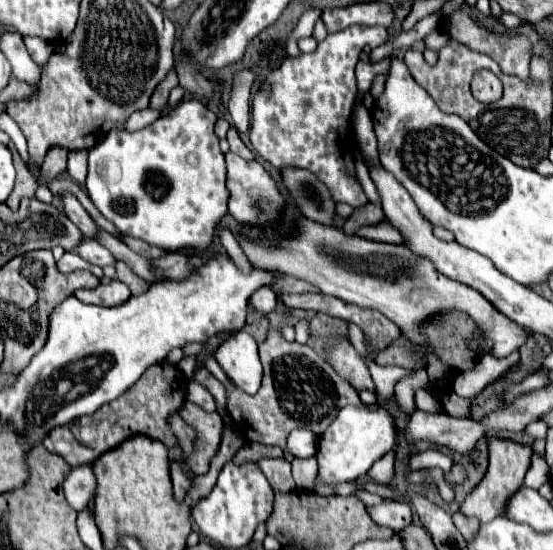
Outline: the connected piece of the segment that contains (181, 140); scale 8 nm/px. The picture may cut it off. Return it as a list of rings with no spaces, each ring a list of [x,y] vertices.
[[[184,100],[150,126],[138,132],[110,132],[88,150],[86,190],[100,214],[122,234],[140,238],[168,252],[208,250],[222,218],[228,214],[230,190],[226,186],[226,162],[214,134],[216,114],[198,100]]]

